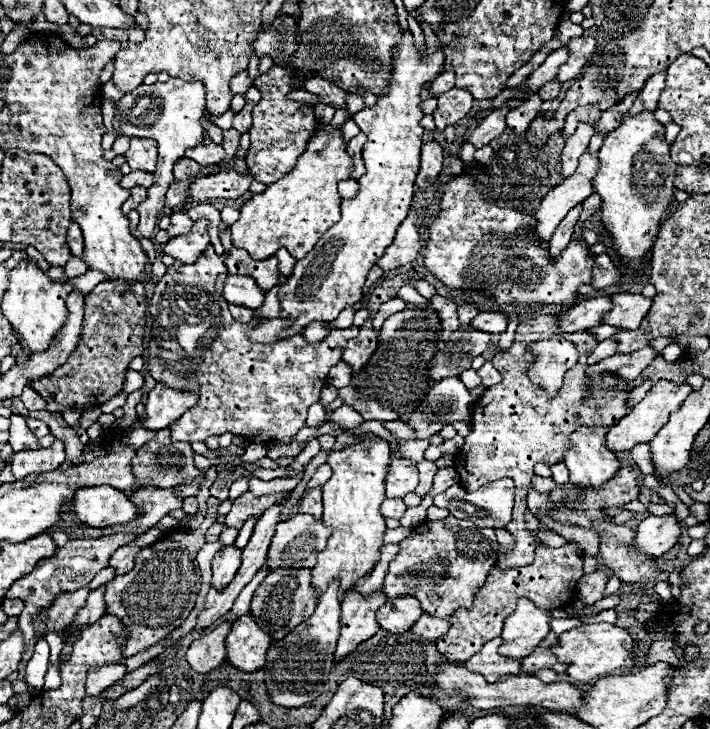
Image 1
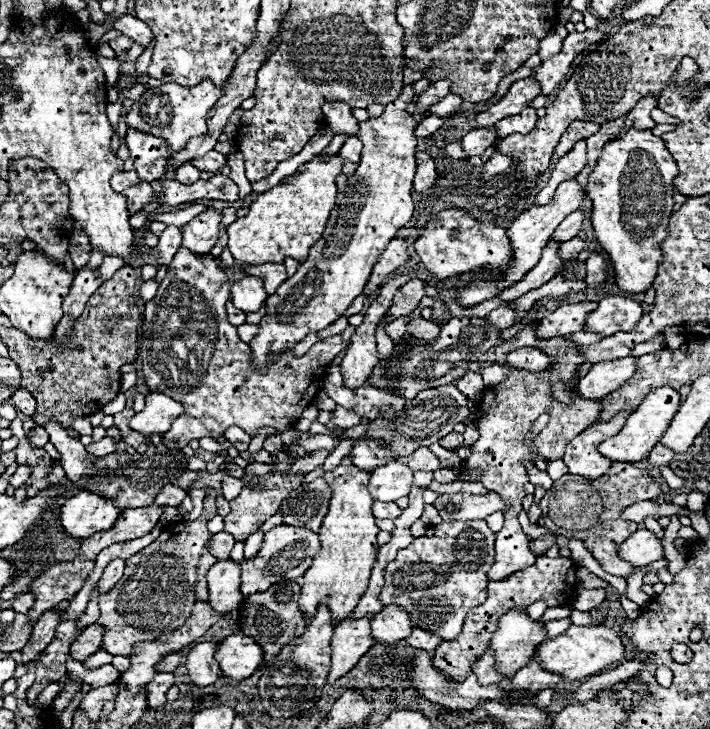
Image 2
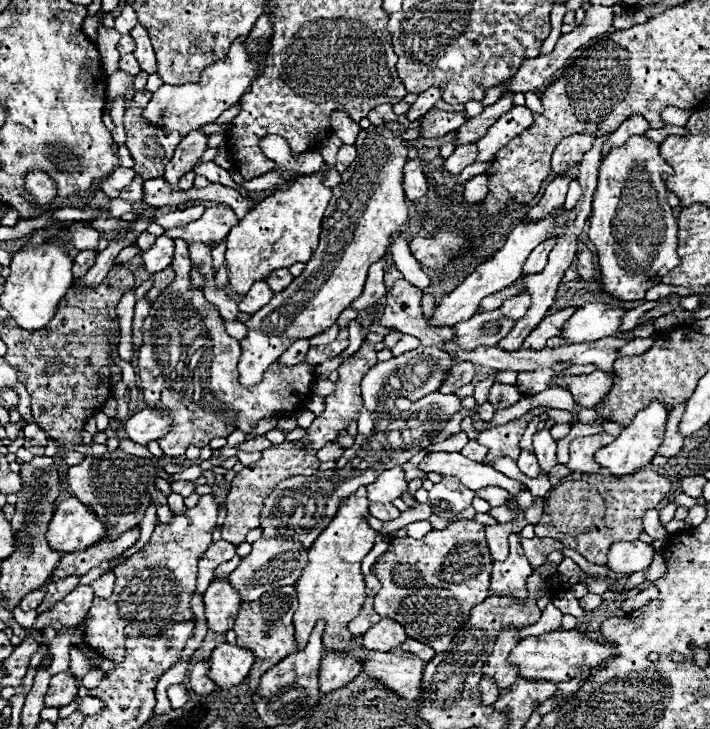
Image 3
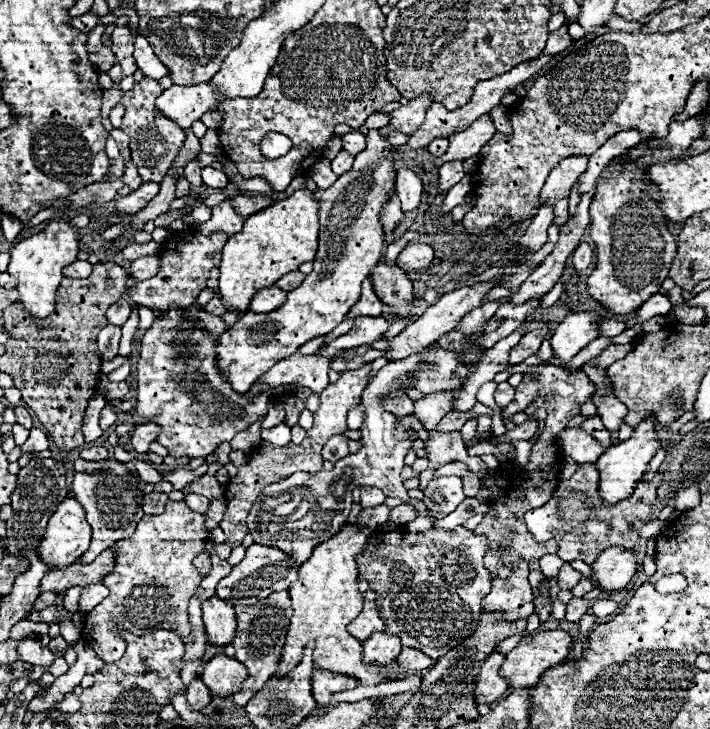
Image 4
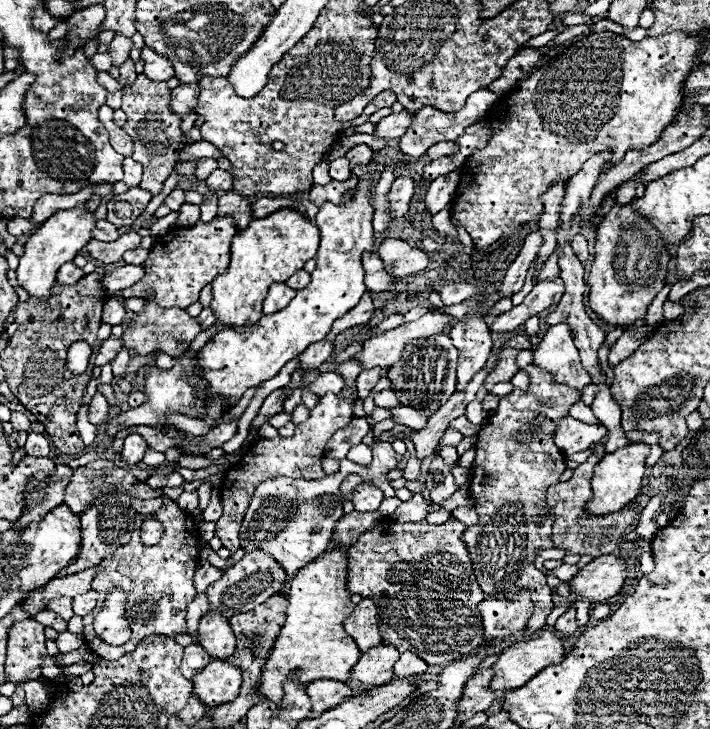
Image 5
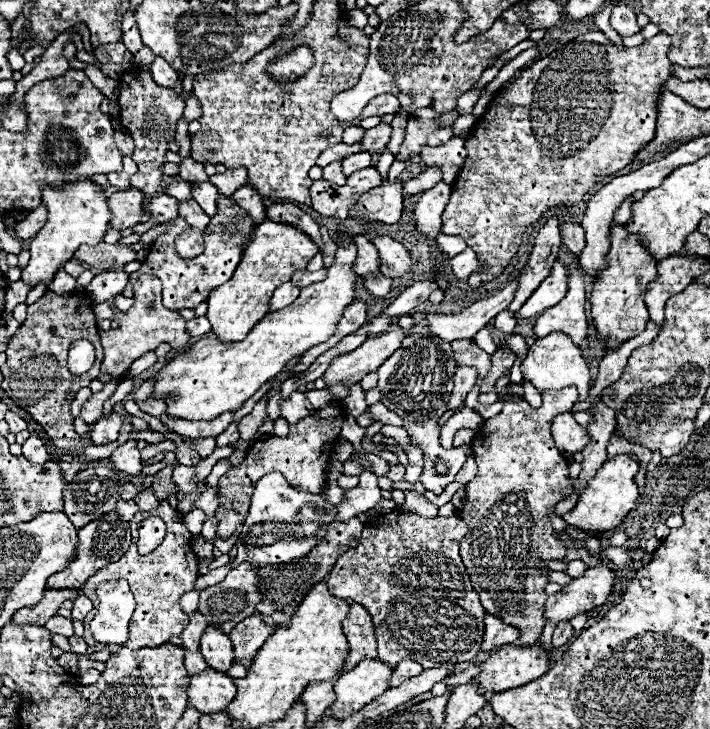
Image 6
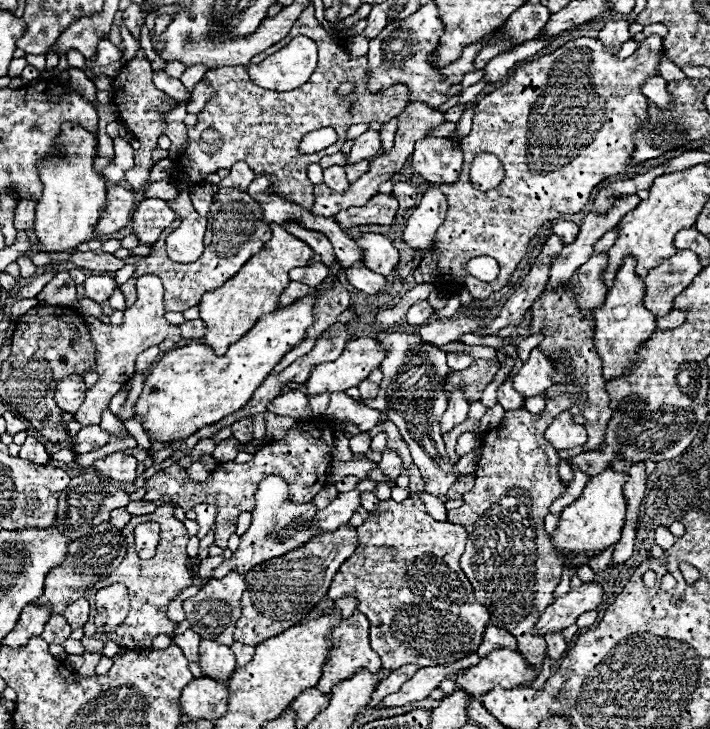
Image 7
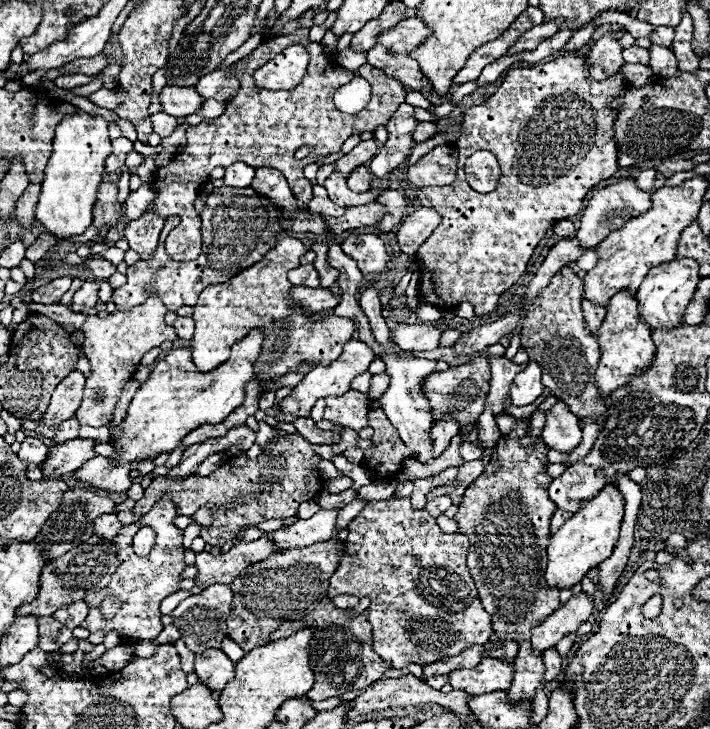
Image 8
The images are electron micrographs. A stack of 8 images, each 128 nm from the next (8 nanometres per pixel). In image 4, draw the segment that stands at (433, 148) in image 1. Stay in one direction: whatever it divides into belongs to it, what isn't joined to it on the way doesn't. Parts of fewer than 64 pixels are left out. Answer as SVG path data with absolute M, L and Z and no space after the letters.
M404 168L396 172L396 196L400 198L402 212L410 212L420 204L420 194L422 194L422 182L418 176Z

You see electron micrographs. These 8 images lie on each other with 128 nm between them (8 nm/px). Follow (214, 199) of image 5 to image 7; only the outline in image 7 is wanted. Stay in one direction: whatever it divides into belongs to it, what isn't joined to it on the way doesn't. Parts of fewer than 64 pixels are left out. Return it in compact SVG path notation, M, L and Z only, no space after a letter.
M200 184L192 190L192 204L196 208L196 212L200 212L202 216L208 214L210 210L210 204L212 204L212 198L216 194L216 186L210 186L210 184Z

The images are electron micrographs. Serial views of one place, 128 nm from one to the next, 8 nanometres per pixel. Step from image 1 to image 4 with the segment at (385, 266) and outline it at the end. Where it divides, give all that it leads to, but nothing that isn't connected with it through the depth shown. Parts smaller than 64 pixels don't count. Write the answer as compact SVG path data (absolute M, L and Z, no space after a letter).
M368 278L368 280L364 280L364 284L362 284L362 298L360 298L360 302L356 302L356 304L350 308L350 312L348 312L346 318L358 318L358 316L376 318L376 316L382 314L382 308L384 308L384 304L382 304L380 298L374 294L372 284L370 284L370 278Z

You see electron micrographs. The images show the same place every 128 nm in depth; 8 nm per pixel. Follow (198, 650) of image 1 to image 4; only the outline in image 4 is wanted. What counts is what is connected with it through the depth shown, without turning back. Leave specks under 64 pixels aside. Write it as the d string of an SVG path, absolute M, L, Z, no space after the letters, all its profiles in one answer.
M194 678L190 682L190 686L186 688L186 698L188 698L190 710L194 710L194 712L200 712L202 708L206 708L208 706L208 700L212 700L208 688L202 684L200 678Z

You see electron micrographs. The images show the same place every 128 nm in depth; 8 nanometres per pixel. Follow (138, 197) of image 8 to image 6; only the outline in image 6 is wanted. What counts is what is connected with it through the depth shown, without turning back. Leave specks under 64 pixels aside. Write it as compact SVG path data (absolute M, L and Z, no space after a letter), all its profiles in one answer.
M174 180L174 182L170 182L170 184L164 188L164 194L172 196L172 198L176 198L176 200L188 200L188 198L192 198L192 194L190 194L190 184L184 182L184 180Z

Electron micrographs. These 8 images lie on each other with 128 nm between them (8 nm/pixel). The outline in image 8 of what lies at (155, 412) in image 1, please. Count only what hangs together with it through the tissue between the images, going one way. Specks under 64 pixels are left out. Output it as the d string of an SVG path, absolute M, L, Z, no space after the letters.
M94 456L84 466L80 466L76 472L72 472L72 476L80 484L100 488L108 494L120 494L130 488L128 468L130 464L112 464L110 458Z

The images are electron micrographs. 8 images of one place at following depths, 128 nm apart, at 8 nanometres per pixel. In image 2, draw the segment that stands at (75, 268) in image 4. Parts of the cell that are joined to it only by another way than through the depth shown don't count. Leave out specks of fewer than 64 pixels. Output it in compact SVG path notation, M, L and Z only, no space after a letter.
M72 234L70 256L72 256L72 262L74 262L76 270L82 270L88 264L90 254L92 254L92 246L90 246L88 236L86 234Z

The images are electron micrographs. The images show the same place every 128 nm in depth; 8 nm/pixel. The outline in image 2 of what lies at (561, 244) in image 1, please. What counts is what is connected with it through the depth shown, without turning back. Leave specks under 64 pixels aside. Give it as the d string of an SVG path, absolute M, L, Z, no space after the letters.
M548 242L546 250L542 252L540 262L538 262L538 264L520 280L520 282L516 282L512 288L502 290L496 298L504 300L504 302L518 300L518 298L524 296L526 292L530 292L530 290L534 290L534 288L540 288L540 286L546 284L550 278L554 278L554 276L556 276L556 270L560 268L558 248L560 248L558 242Z

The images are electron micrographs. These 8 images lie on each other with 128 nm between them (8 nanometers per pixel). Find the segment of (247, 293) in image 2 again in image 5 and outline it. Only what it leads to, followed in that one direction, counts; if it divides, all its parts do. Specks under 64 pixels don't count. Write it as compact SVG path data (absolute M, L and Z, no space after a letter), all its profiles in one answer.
M272 284L266 298L264 298L264 312L278 312L280 308L286 308L288 302L296 296L296 290L288 288L286 284Z

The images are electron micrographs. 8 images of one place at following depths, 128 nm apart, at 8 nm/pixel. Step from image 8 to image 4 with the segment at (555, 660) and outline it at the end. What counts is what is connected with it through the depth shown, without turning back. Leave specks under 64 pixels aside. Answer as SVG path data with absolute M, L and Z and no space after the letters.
M572 598L568 604L566 604L566 622L578 622L586 612L588 612L588 606L590 602L586 602L584 598Z

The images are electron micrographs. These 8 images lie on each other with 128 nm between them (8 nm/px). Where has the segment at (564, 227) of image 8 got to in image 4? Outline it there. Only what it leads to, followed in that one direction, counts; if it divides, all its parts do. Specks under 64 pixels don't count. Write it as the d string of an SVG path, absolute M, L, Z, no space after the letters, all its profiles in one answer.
M580 242L572 254L572 264L576 270L586 270L592 262L592 248L588 242Z

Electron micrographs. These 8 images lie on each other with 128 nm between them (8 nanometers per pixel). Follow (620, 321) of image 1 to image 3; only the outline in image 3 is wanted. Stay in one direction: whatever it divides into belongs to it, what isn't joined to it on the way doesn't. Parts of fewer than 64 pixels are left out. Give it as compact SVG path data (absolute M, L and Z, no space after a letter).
M598 302L584 304L564 324L560 336L566 340L566 344L582 344L616 336L624 312L626 310L610 308L608 304L598 304Z

